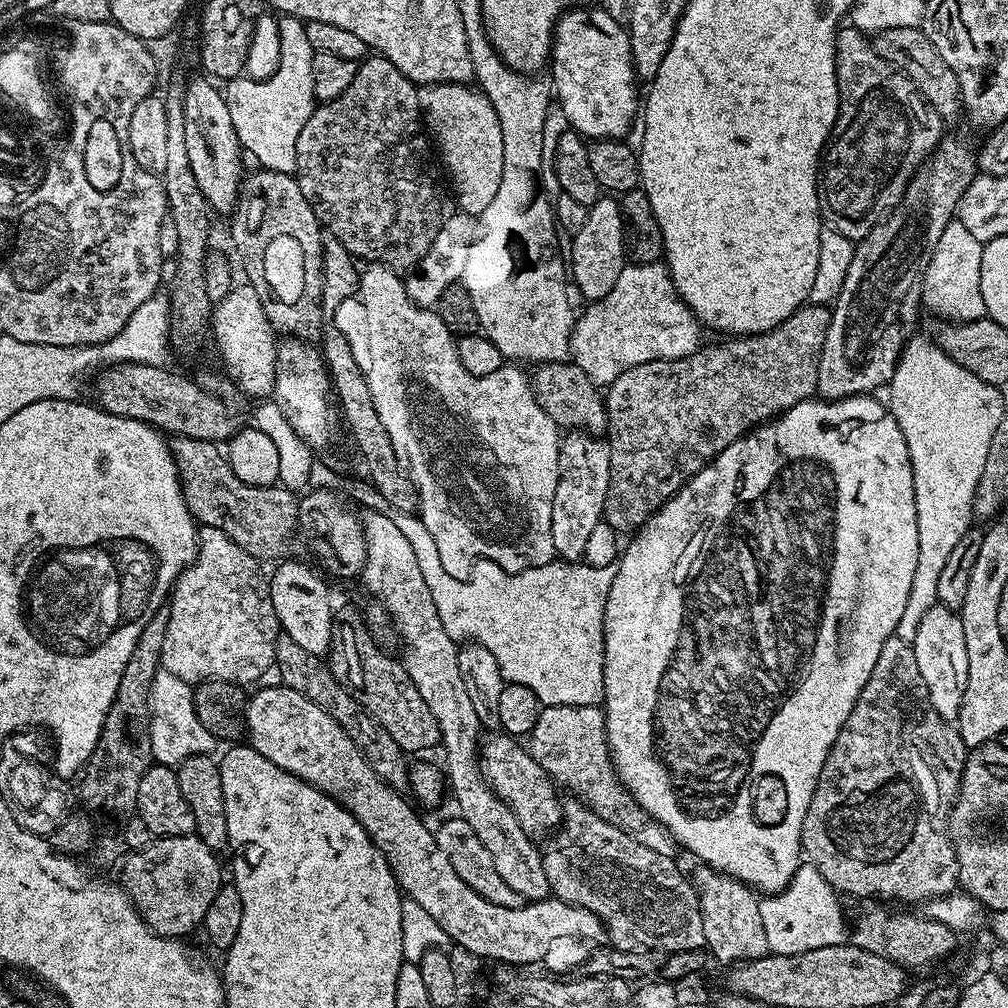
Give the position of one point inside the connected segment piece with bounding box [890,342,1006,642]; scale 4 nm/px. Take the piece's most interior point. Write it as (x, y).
(948, 416)

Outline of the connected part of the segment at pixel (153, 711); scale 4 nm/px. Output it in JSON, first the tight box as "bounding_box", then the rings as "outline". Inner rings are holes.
{"bounding_box":[148,670,218,766],"outline":[[[160,670],[152,680],[152,692],[148,696],[148,741],[152,747],[155,763],[179,766],[190,756],[207,756],[218,744],[215,736],[210,734],[196,713],[194,688],[189,681],[174,674]]]}

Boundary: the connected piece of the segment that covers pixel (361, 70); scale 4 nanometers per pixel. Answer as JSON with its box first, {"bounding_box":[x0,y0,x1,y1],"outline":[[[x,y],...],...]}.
{"bounding_box":[294,54,454,269],"outline":[[[379,54],[369,55],[359,61],[354,74],[354,82],[350,82],[350,86],[346,86],[346,90],[342,90],[342,94],[338,94],[338,98],[317,103],[313,107],[310,118],[306,118],[306,126],[302,126],[302,134],[298,134],[294,175],[302,194],[306,194],[310,206],[316,212],[316,217],[319,218],[321,225],[326,229],[327,235],[338,238],[338,242],[342,242],[342,246],[346,246],[346,250],[353,258],[359,258],[361,261],[364,259],[364,262],[373,264],[385,264],[387,268],[415,269],[421,258],[430,250],[430,246],[434,246],[434,238],[438,238],[438,230],[442,230],[442,226],[452,217],[454,211],[454,197],[446,187],[441,169],[430,151],[430,140],[422,123],[420,93],[417,85],[413,84],[410,78],[406,78],[406,74],[402,74],[402,70],[398,70],[398,66],[394,66],[394,62],[390,62]]]}

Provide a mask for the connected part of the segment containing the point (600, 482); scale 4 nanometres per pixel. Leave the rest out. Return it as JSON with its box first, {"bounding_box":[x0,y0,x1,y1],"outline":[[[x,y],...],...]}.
{"bounding_box":[550,430,612,562],"outline":[[[572,430],[560,441],[558,454],[558,490],[554,490],[554,514],[550,514],[550,534],[554,534],[554,550],[557,557],[564,562],[580,562],[585,559],[584,551],[594,526],[603,521],[606,494],[610,490],[612,473],[612,451],[599,435],[587,430]]]}

